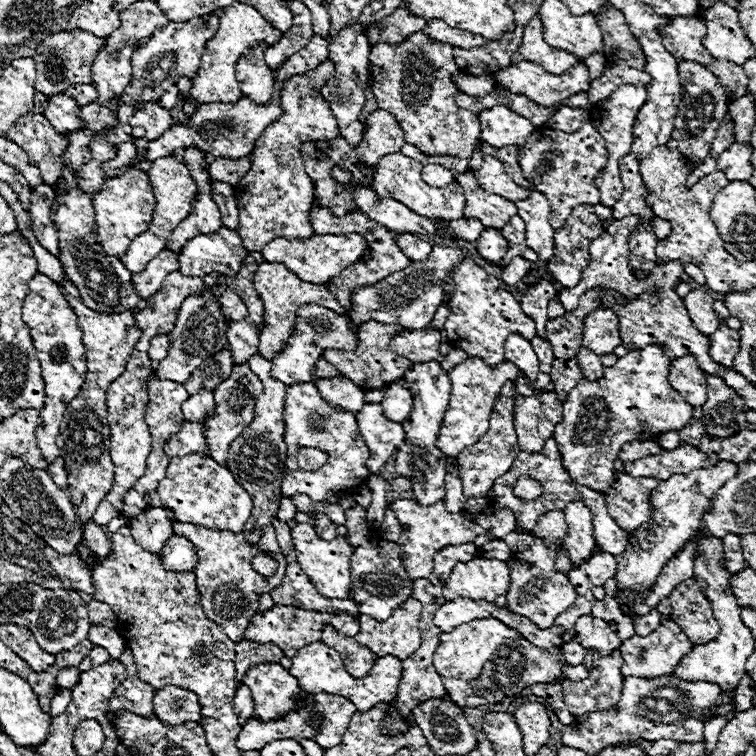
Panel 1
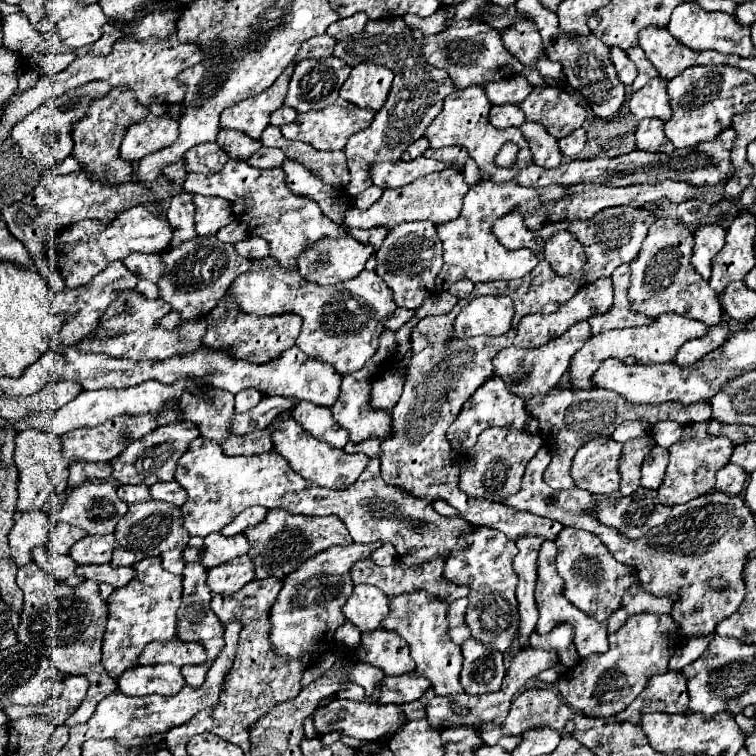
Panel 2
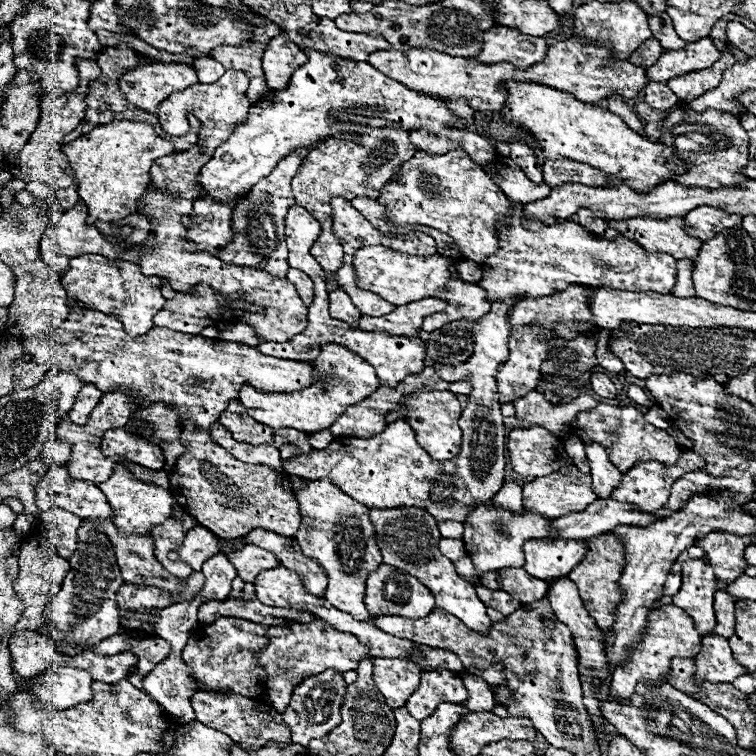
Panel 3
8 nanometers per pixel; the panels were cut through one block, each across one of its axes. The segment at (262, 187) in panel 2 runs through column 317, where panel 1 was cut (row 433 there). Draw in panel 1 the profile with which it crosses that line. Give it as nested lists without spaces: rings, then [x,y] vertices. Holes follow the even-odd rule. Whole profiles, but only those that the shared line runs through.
[[[236,364],[236,368],[232,368],[232,376],[228,380],[224,380],[216,390],[212,390],[216,408],[204,420],[204,436],[206,436],[208,448],[210,448],[210,456],[218,464],[226,466],[226,462],[228,462],[228,448],[244,432],[244,428],[252,422],[252,418],[254,418],[254,404],[256,404],[256,400],[258,400],[258,396],[262,392],[264,392],[264,386],[262,386],[260,378],[250,370],[248,364]]]

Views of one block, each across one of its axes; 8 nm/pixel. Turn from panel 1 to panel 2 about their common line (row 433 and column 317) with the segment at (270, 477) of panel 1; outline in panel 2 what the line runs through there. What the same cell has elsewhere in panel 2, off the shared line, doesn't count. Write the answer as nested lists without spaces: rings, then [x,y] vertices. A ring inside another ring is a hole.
[[[352,236],[320,240],[300,256],[298,272],[304,280],[314,284],[338,284],[358,276],[370,254],[372,248]]]

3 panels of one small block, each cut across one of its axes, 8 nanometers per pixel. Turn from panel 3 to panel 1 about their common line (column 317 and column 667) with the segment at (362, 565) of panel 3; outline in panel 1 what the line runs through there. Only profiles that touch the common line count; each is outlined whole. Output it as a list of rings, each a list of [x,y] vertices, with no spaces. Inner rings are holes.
[[[720,460],[712,468],[696,470],[684,476],[670,476],[668,480],[664,480],[660,488],[656,488],[656,492],[652,494],[652,506],[656,510],[652,522],[632,530],[626,550],[620,556],[616,556],[618,588],[632,586],[632,588],[644,590],[652,586],[662,566],[684,548],[686,540],[690,540],[692,532],[700,526],[700,516],[708,510],[716,490],[722,488],[726,480],[736,476],[736,472],[738,472],[738,466],[734,462]]]

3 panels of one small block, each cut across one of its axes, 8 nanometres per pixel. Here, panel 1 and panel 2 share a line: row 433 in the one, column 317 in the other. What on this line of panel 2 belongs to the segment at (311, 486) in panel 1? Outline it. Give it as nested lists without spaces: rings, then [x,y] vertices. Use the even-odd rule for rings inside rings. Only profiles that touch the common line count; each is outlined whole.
[[[274,258],[252,260],[252,268],[238,276],[228,288],[228,296],[240,312],[250,316],[296,314],[302,318],[302,332],[296,346],[310,358],[332,364],[342,376],[360,370],[378,348],[384,322],[398,308],[392,292],[376,272],[360,272],[354,280],[334,286],[318,286],[300,278],[298,270],[282,270]]]

